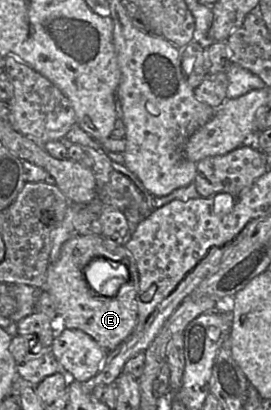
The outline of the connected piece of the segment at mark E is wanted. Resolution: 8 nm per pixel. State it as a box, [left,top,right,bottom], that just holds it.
[42,234,140,352]

